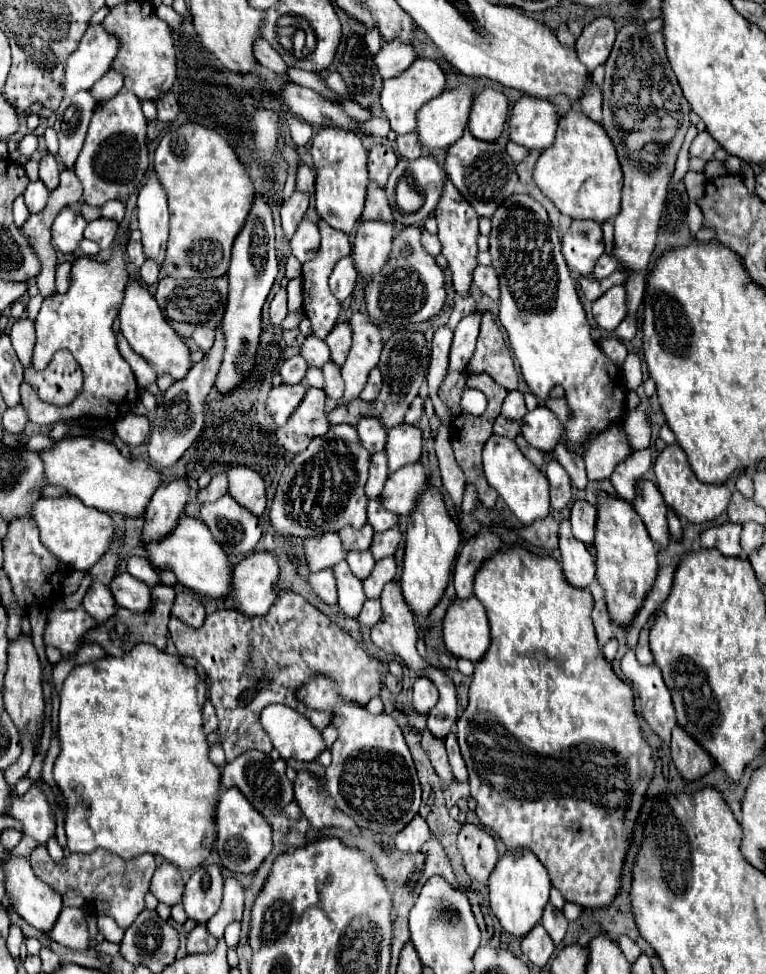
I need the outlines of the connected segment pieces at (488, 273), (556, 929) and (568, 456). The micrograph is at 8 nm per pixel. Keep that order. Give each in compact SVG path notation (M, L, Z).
M477 265L475 273L473 273L473 285L479 287L491 299L495 299L495 301L499 299L499 283L497 283L497 275L491 267Z
M547 903L547 907L543 909L543 917L541 917L541 925L547 929L547 933L551 935L551 939L555 943L561 943L567 931L567 919L563 915L563 911L555 909L551 903Z
M557 443L553 449L553 457L563 465L563 469L569 473L573 485L577 489L585 489L587 487L587 473L585 473L585 465L583 465L583 457L577 453L571 453L565 449L563 443Z

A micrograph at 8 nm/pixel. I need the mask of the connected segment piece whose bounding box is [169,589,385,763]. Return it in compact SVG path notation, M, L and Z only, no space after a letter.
M281 589L271 609L263 617L253 619L245 619L233 609L219 609L207 615L201 627L193 629L171 615L169 633L179 655L193 657L211 679L209 697L219 719L215 733L221 739L219 745L225 751L227 763L251 749L271 753L271 741L259 725L259 713L271 703L283 703L297 709L319 731L331 723L329 713L307 709L295 699L295 689L313 673L327 673L333 677L339 683L343 697L349 697L359 705L367 705L381 693L385 661L367 653L351 633L295 591Z

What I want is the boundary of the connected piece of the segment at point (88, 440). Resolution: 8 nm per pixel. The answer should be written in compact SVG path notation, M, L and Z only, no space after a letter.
M67 437L53 441L53 447L39 451L45 467L45 479L49 485L59 485L67 489L69 495L79 497L85 505L115 511L121 515L141 515L145 513L151 493L161 485L159 469L143 461L125 459L113 443L99 441L93 437Z

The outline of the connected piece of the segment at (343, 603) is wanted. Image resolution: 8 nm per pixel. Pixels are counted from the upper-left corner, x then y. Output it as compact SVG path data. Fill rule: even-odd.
M339 561L337 565L331 567L331 571L333 571L335 581L337 581L339 609L349 617L357 617L359 609L363 607L363 601L365 601L361 581L349 571L347 561Z

